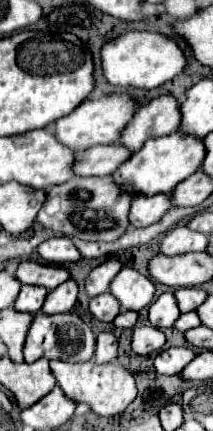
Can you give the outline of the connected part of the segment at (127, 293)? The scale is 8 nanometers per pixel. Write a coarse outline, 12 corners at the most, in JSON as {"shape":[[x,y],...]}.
{"shape":[[123,267],[109,291],[121,309],[141,311],[155,285],[137,269]]}

